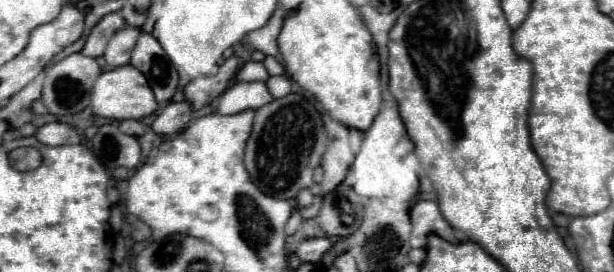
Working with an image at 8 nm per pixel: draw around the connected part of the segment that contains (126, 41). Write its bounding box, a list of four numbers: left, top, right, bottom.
[104,27,140,67]

